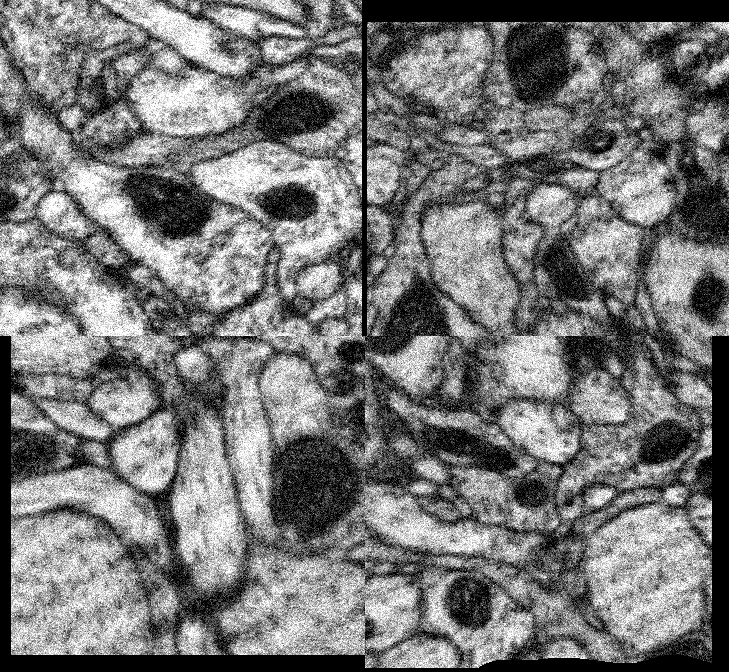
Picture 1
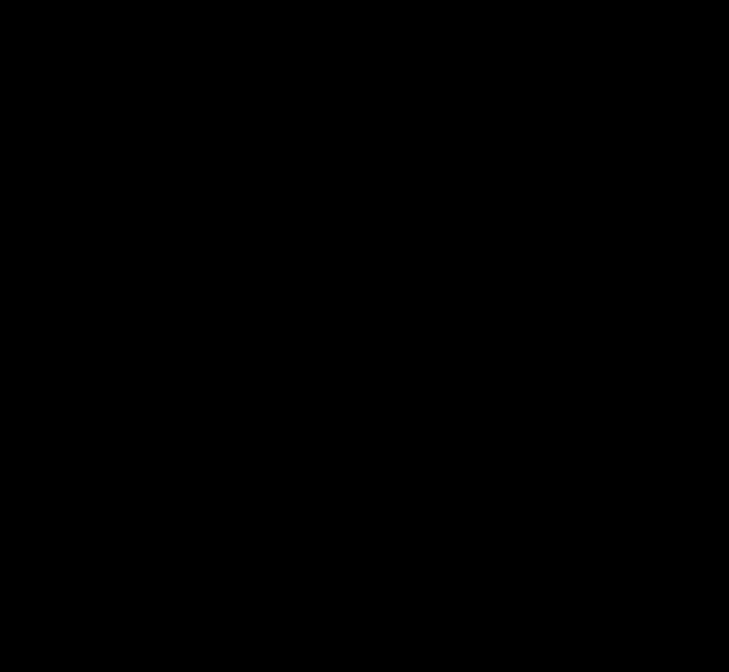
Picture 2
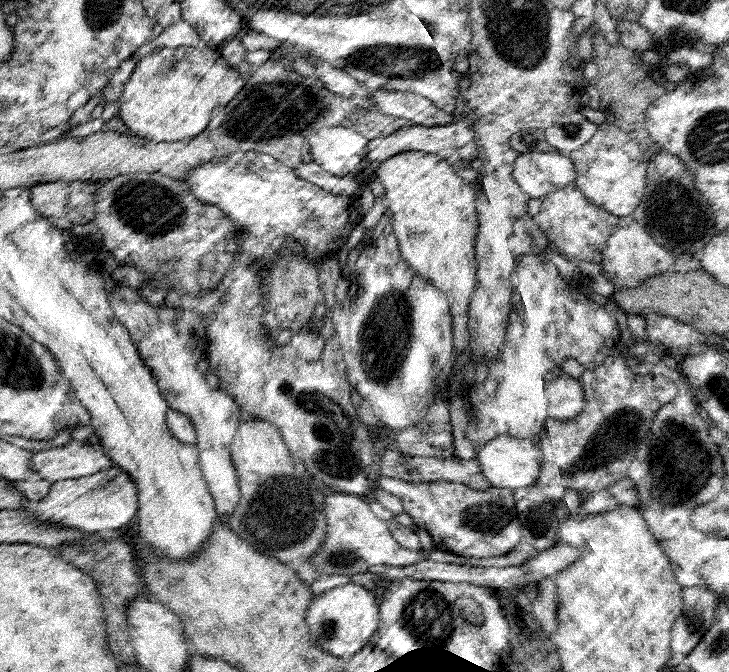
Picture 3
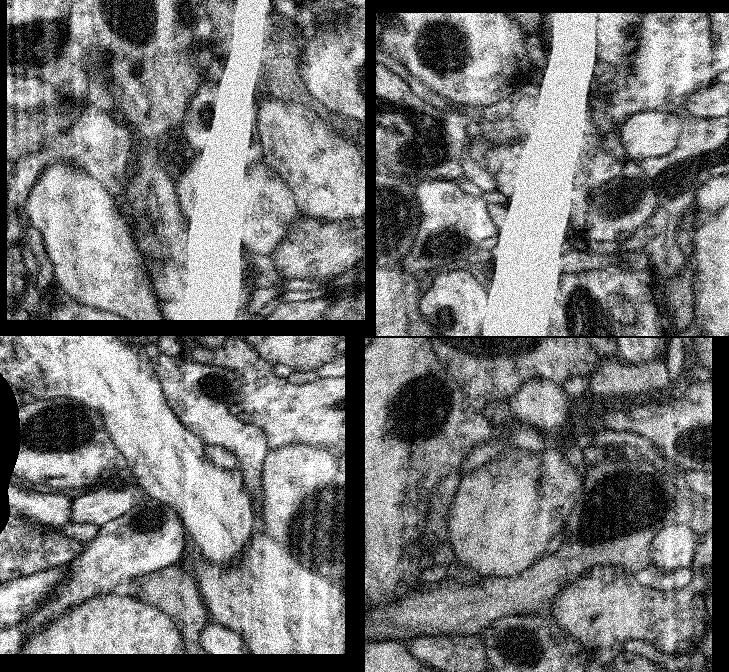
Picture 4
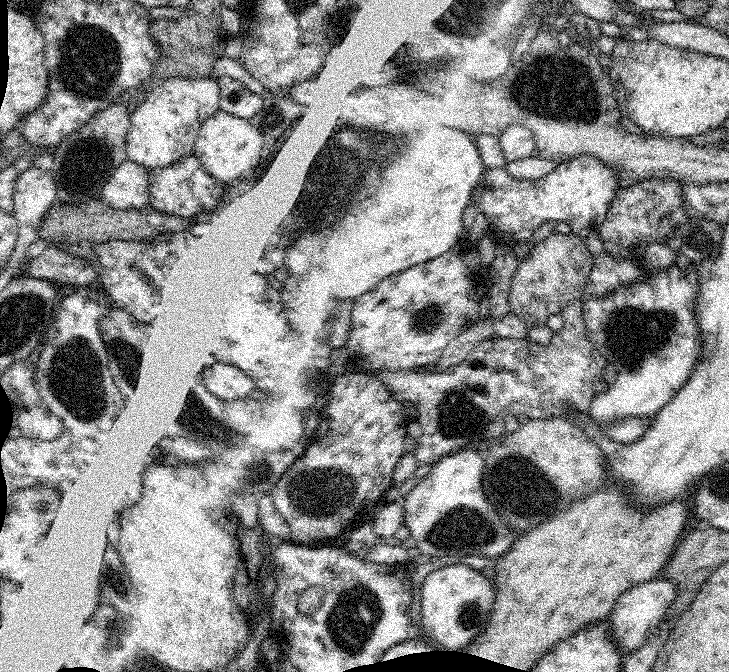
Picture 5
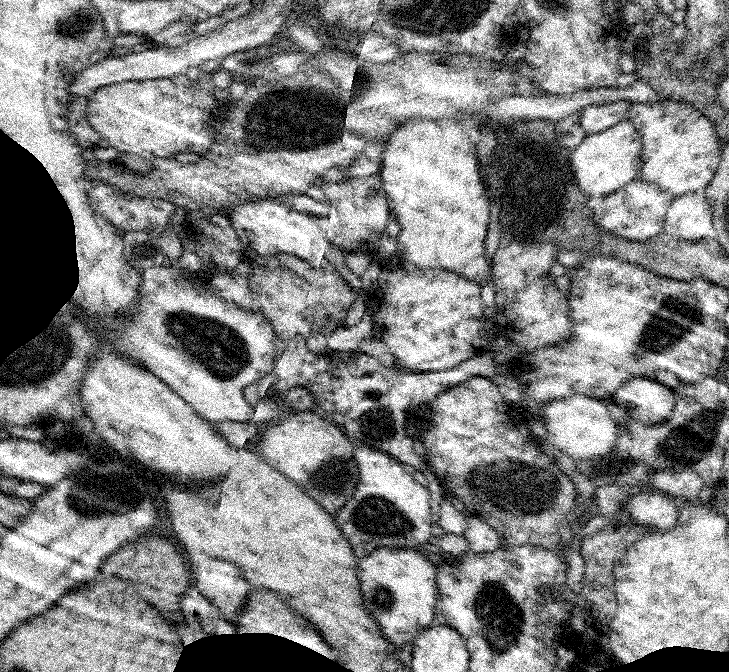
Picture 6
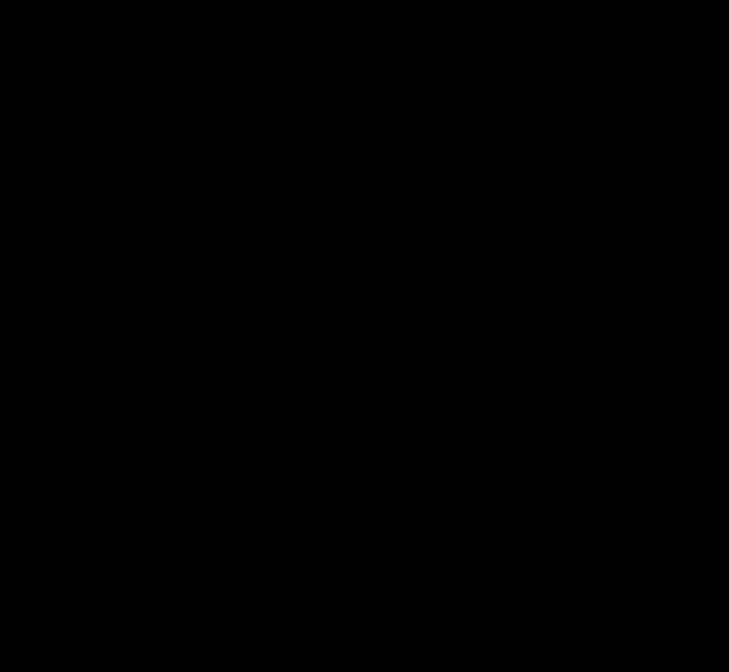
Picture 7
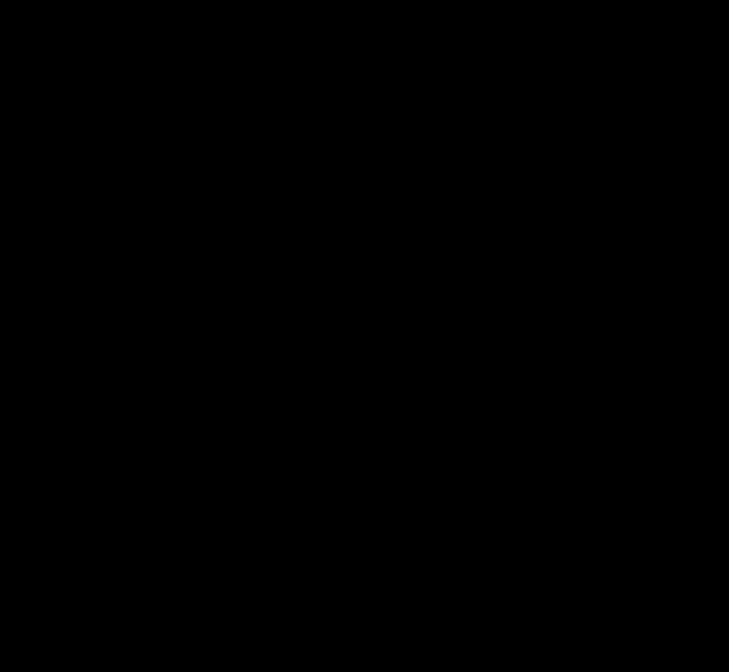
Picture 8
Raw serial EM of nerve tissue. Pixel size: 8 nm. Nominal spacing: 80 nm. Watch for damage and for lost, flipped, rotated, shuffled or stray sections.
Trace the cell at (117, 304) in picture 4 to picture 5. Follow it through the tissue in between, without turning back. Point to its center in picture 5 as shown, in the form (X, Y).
(414, 204)

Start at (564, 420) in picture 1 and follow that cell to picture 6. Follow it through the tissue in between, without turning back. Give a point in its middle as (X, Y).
(582, 429)

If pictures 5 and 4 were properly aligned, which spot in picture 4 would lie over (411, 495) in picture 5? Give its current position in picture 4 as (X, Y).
(477, 207)

